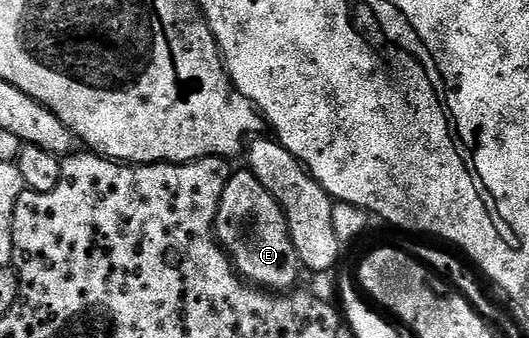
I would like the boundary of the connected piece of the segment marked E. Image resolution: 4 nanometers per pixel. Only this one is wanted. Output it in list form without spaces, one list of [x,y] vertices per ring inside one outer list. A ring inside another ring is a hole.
[[[242,168],[239,174],[238,171],[231,173],[214,221],[214,233],[222,249],[229,254],[230,261],[234,263],[235,271],[241,274],[247,282],[270,292],[289,292],[299,285],[298,253],[292,244],[292,236],[284,212],[280,204],[270,195],[268,188],[264,188],[264,184],[256,180],[256,176],[250,173],[249,169]]]

